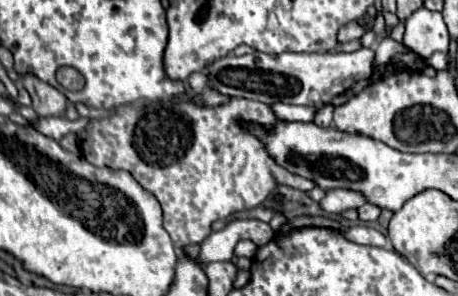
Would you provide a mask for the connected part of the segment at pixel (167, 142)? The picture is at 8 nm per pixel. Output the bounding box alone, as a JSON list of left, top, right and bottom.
[79,93,317,251]

